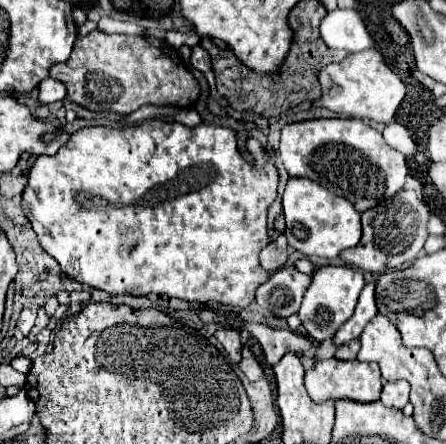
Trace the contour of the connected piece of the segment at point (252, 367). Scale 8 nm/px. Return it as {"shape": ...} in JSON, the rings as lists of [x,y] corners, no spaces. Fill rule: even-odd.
{"shape":[[[244,347],[244,349],[242,349],[242,361],[240,361],[240,369],[244,371],[244,375],[246,375],[250,381],[256,381],[256,379],[260,379],[260,377],[264,375],[262,367],[258,365],[258,361],[254,359],[254,355],[252,355],[252,351],[250,351],[248,347]]]}

